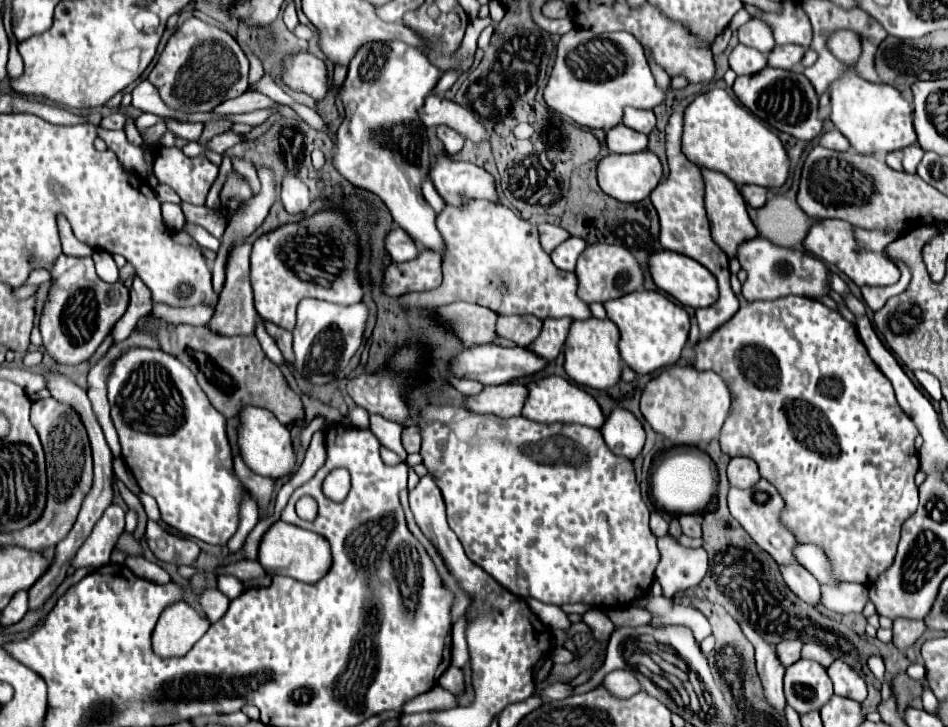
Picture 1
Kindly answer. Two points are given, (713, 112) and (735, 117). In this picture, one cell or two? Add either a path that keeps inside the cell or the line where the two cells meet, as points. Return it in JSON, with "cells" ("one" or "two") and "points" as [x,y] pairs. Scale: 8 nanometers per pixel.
{"cells":"one","points":[[723,113]]}

